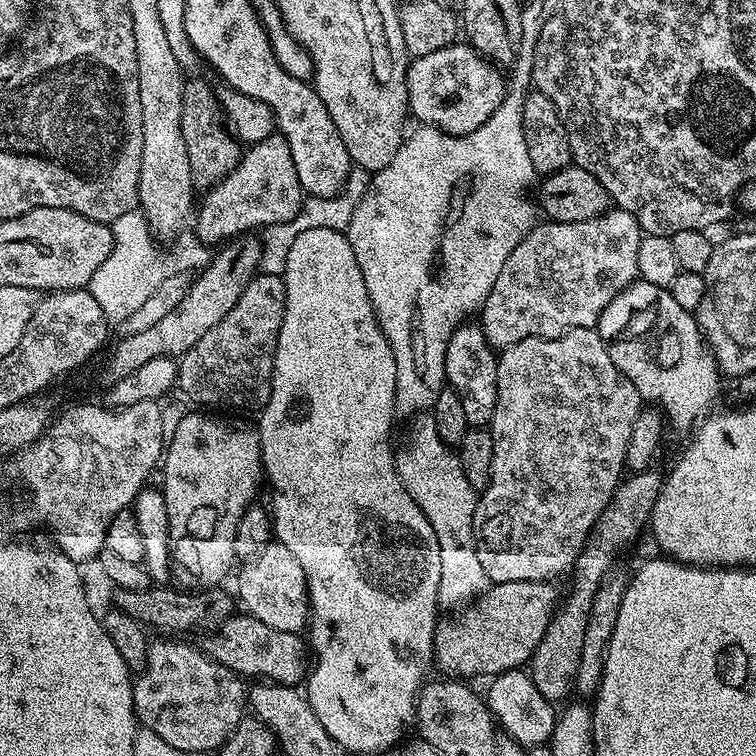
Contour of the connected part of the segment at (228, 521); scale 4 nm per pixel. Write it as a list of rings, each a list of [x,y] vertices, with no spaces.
[[[192,410],[189,416],[184,416],[176,424],[176,429],[171,429],[170,439],[166,444],[166,451],[162,457],[162,472],[164,468],[164,484],[162,491],[166,502],[166,514],[168,515],[168,555],[170,557],[170,576],[181,589],[184,590],[207,590],[223,585],[224,579],[228,576],[228,571],[232,568],[232,563],[238,560],[234,550],[234,538],[238,534],[238,522],[242,514],[248,509],[248,505],[257,499],[256,491],[262,488],[262,477],[264,476],[264,463],[260,457],[260,434],[255,427],[248,424],[235,424],[232,420],[219,420],[219,415],[205,414],[200,410]]]

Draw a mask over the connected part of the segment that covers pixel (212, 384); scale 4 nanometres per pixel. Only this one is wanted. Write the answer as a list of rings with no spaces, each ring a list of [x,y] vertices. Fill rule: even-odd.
[[[265,272],[253,276],[246,290],[242,290],[242,298],[234,302],[234,310],[179,357],[179,391],[184,391],[196,403],[193,405],[208,410],[233,408],[236,412],[248,412],[251,408],[263,409],[270,398],[276,343],[285,310],[283,276]]]

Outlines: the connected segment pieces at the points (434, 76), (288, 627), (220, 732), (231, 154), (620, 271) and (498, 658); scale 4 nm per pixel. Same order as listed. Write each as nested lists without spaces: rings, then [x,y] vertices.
[[[457,42],[450,46],[442,46],[442,50],[434,50],[434,54],[422,54],[415,57],[408,65],[408,111],[413,117],[420,119],[424,126],[441,128],[451,136],[465,136],[478,126],[485,124],[498,110],[498,106],[506,95],[506,76],[491,60],[485,60],[471,44]]]
[[[270,542],[245,564],[248,565],[240,572],[238,600],[248,607],[245,608],[247,615],[266,622],[266,626],[274,626],[274,630],[303,633],[310,620],[310,605],[308,580],[298,558],[294,558],[294,554],[286,550],[286,546]]]
[[[180,638],[153,639],[148,645],[145,669],[139,672],[132,685],[136,719],[143,727],[154,730],[162,742],[174,746],[174,750],[186,750],[189,754],[212,752],[224,744],[229,735],[246,716],[246,684],[235,672],[212,660],[199,647],[183,644]]]
[[[189,79],[184,85],[181,128],[186,142],[186,152],[189,154],[193,185],[214,185],[226,174],[230,174],[230,170],[234,170],[242,155],[241,141],[226,129],[221,101],[219,104],[215,94],[200,80]]]
[[[609,210],[586,222],[537,223],[526,238],[514,246],[510,258],[506,258],[506,266],[502,266],[498,279],[494,281],[494,290],[490,290],[479,313],[478,323],[493,349],[510,348],[531,336],[554,340],[575,328],[595,329],[602,310],[606,310],[612,299],[637,279],[641,235],[639,220],[621,210]]]
[[[547,580],[493,583],[487,592],[477,596],[471,604],[449,615],[452,616],[449,620],[441,619],[437,623],[436,636],[432,640],[435,667],[437,669],[440,667],[444,671],[441,673],[451,674],[456,678],[468,678],[464,676],[491,678],[515,668],[523,669],[531,661],[538,642],[542,642],[552,617],[558,611],[562,592],[559,592],[556,586]]]

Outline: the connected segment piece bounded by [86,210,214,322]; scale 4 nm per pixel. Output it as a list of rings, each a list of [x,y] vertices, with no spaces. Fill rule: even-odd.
[[[140,210],[122,214],[122,218],[112,221],[110,225],[114,246],[110,250],[110,258],[94,270],[94,278],[90,278],[87,292],[98,302],[102,314],[109,322],[119,322],[130,318],[134,310],[146,303],[146,298],[154,294],[154,289],[162,283],[162,278],[187,273],[187,268],[199,270],[211,262],[214,255],[209,245],[200,243],[195,235],[181,235],[172,245],[172,252],[160,253],[156,249],[157,237],[153,235],[147,218]]]

